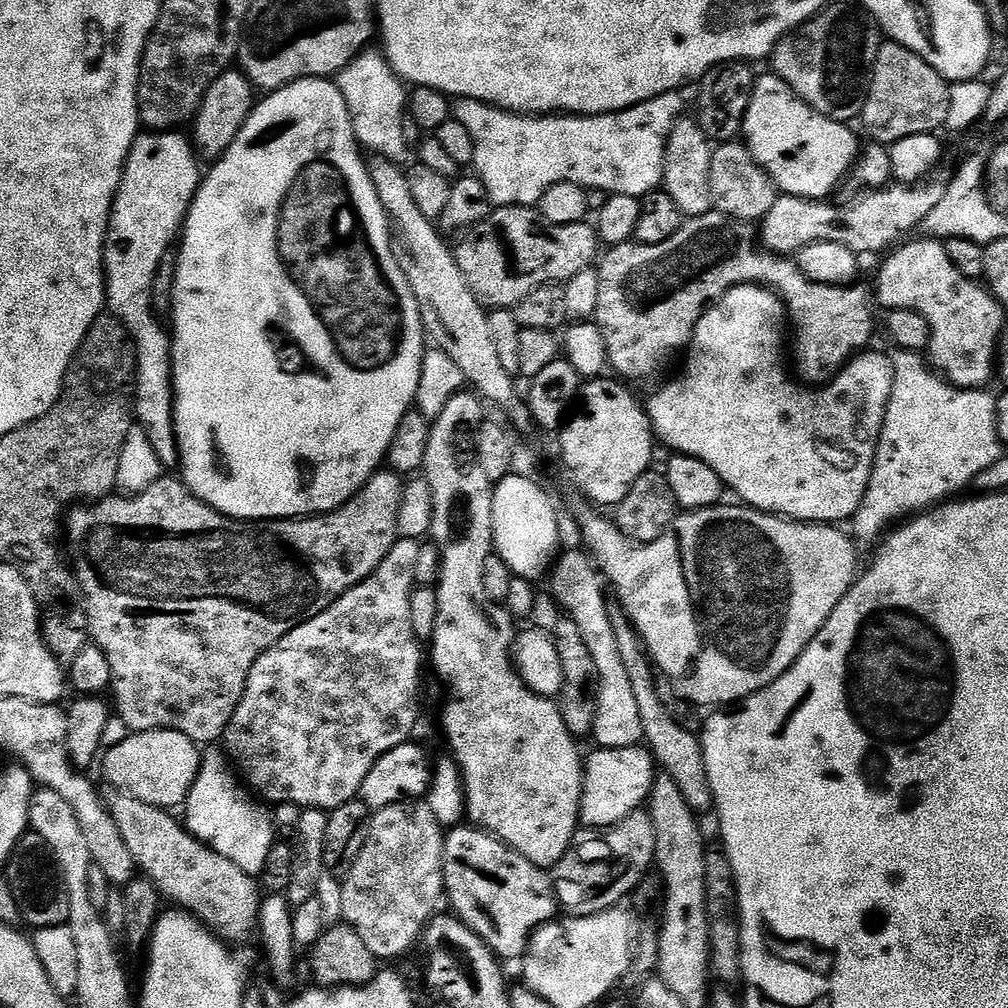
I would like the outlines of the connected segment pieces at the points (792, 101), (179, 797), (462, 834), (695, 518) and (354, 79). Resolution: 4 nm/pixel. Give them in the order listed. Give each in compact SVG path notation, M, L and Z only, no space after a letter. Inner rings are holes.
M757 75L744 119L743 143L748 145L752 157L766 169L783 195L828 200L831 192L843 185L856 163L862 140L848 129L851 127L847 123L818 114L800 100L782 78L767 75Z
M157 728L154 732L137 732L125 735L125 737L125 740L118 741L112 749L109 747L102 756L104 776L112 783L111 787L122 792L129 792L143 804L149 804L155 808L179 809L187 800L200 773L201 749L186 734L169 728Z
M457 826L447 829L444 838L444 890L446 893L447 903L452 903L456 909L454 909L455 915L460 921L466 925L474 934L478 934L481 940L496 953L497 957L501 961L507 962L507 960L519 961L528 950L529 940L532 939L533 933L537 930L543 929L544 923L547 920L552 920L558 913L558 905L556 903L556 891L552 889L551 875L545 869L539 868L534 862L530 862L526 858L522 858L522 854L518 854L507 844L503 844L501 840L497 840L495 836L487 833L482 828L475 826Z
M721 502L712 508L693 508L684 510L672 521L672 527L663 532L659 538L649 544L637 544L622 534L616 525L615 519L599 516L596 512L580 512L576 520L580 523L580 532L584 535L583 547L590 553L597 569L616 591L615 599L618 601L628 621L636 627L636 633L644 641L648 655L652 657L653 665L663 675L669 676L676 685L681 696L693 706L699 704L716 704L712 706L732 706L745 700L750 694L770 686L786 670L794 664L797 658L810 646L812 639L822 630L822 626L834 614L834 606L842 602L842 598L856 583L858 567L856 568L857 545L847 531L839 532L839 527L831 524L818 524L815 522L797 522L783 516L774 516L770 512L760 512L756 508L741 506L739 503L728 504Z
M365 50L359 56L354 57L334 77L334 83L339 86L342 98L346 98L356 143L360 145L361 149L368 151L369 148L372 154L404 166L414 156L413 149L406 142L403 126L403 120L408 111L410 92L405 81L401 80L392 69L392 64L383 51L372 51Z

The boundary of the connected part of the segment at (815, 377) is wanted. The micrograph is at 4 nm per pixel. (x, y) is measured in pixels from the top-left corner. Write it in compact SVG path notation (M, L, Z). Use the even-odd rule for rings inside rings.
M715 210L702 214L701 216L693 216L685 219L684 225L678 230L678 234L674 234L674 238L668 239L667 242L658 242L658 246L629 242L627 244L617 244L609 247L607 251L603 253L602 259L599 261L598 271L600 274L600 281L598 282L598 310L596 311L594 322L602 330L602 338L606 338L606 350L608 351L608 362L611 371L615 373L617 377L623 378L628 382L633 382L632 380L648 380L651 376L658 375L659 372L671 362L672 355L674 355L675 352L683 353L688 345L692 343L692 335L704 311L711 308L717 300L722 299L727 292L743 284L758 284L766 288L771 288L772 291L777 293L780 299L784 301L784 307L787 315L790 317L791 323L792 320L796 323L796 368L805 376L801 377L812 386L823 386L827 384L828 381L833 380L834 377L839 374L841 368L843 368L853 356L865 351L865 349L871 345L868 343L871 342L872 331L876 328L876 316L872 313L874 296L869 289L867 292L866 289L859 288L859 283L856 282L851 284L823 284L822 282L813 282L810 278L806 278L806 274L802 274L800 265L796 263L795 259L787 256L777 256L776 253L768 251L768 249L761 244L758 228L755 223L747 220L735 220Z

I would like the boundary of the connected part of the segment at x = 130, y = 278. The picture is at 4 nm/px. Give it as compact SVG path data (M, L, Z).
M148 130L137 136L128 153L128 164L124 167L124 177L112 203L112 216L108 220L108 233L104 239L106 308L111 315L118 317L122 326L126 326L136 346L136 370L141 385L167 385L172 374L172 338L169 329L160 325L161 317L152 306L152 283L162 258L181 235L188 209L202 183L202 171L196 165L198 153L193 141L189 137L187 140L182 133L180 130Z

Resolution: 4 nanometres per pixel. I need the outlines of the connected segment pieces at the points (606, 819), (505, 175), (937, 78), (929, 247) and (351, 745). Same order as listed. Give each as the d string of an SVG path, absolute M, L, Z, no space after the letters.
M647 747L602 748L587 753L584 760L584 785L580 799L580 822L584 828L609 828L622 818L645 807L652 784L658 775L658 765Z
M679 91L667 92L658 98L650 98L641 104L635 104L629 108L623 108L621 112L607 112L601 116L577 116L575 114L517 114L515 112L506 112L503 108L496 107L495 104L483 104L481 100L457 99L454 104L454 119L462 122L466 130L474 137L474 162L471 167L475 175L480 177L480 181L486 186L490 194L493 205L496 208L515 208L517 206L536 206L539 205L542 194L550 190L558 182L574 182L583 188L597 188L604 190L613 196L638 196L645 197L649 192L655 192L664 182L664 163L666 162L666 146L668 145L668 136L672 132L672 127L676 121L685 115L684 100L680 97Z
M881 43L868 81L868 101L864 103L864 111L858 117L859 123L864 123L869 141L885 146L897 144L902 138L914 138L914 134L939 133L939 128L943 129L948 122L951 89L952 84L942 74L938 74L938 70L934 70L930 62L918 58L914 50L906 50L906 46L901 44Z
M912 238L901 243L887 257L889 260L881 266L880 277L876 280L876 288L874 287L875 299L879 303L881 300L886 306L885 309L888 310L905 308L922 314L922 318L926 318L926 322L930 322L935 347L960 348L960 360L944 360L940 364L941 369L939 368L939 371L949 384L955 384L958 388L984 388L987 385L987 380L991 376L993 379L994 376L996 347L1000 344L1000 336L1006 330L1006 324L1004 324L1006 310L983 283L967 280L955 268L954 262L950 262L950 254L946 254L941 241L935 238L916 239Z
M397 539L396 545L386 554L386 558L378 566L371 578L363 580L358 586L346 590L322 614L309 620L303 620L290 634L278 641L250 670L250 678L246 682L246 690L242 702L238 702L238 710L234 710L234 718L224 731L222 747L228 753L228 759L238 769L239 775L246 781L247 787L254 790L257 797L265 801L272 800L277 804L298 804L301 809L323 808L331 810L346 802L357 799L362 782L366 782L366 774L390 750L400 744L409 743L412 731L416 728L416 695L420 692L420 663L425 663L426 656L420 653L421 641L416 639L414 626L410 626L410 594L417 587L415 574L418 570L421 541Z

